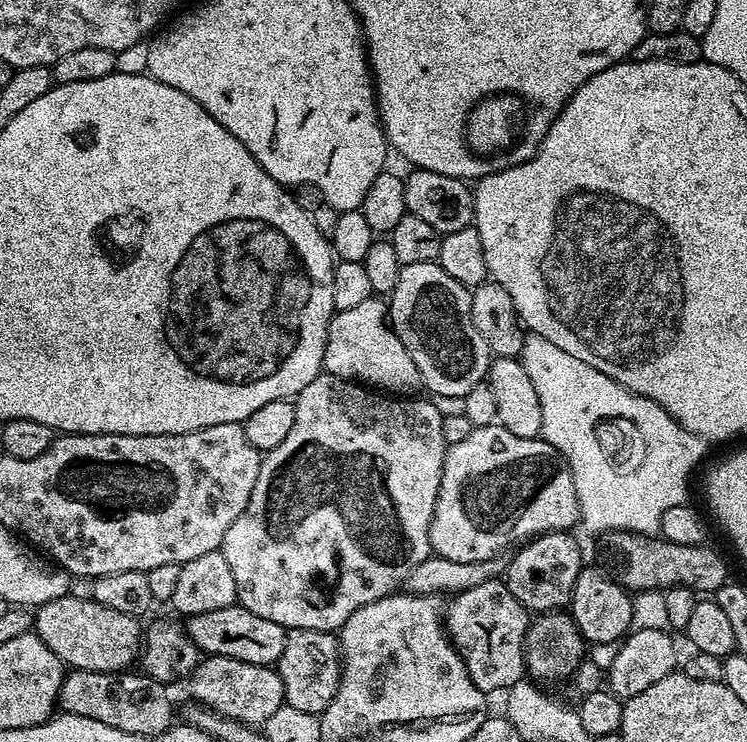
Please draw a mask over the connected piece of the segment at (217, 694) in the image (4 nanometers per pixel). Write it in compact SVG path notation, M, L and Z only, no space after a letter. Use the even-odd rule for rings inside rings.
M205 655L196 665L187 684L192 691L191 699L197 705L244 725L262 726L266 718L274 714L274 710L284 705L282 678L275 667L267 664L251 664L238 658Z

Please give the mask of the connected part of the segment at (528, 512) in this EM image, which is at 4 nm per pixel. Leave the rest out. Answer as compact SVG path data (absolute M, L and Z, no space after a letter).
M497 422L473 428L462 442L447 445L442 482L430 522L430 546L435 555L450 562L495 560L503 548L511 549L539 536L541 532L575 529L579 518L580 507L578 494L574 490L574 478L560 452L554 450L554 446L547 444L543 438L518 438L518 434L510 434L510 430Z

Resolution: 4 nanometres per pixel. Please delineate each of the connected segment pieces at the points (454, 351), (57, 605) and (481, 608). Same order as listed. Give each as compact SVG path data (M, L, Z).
M418 262L403 265L398 274L398 282L390 293L390 323L398 334L402 346L406 346L406 354L418 366L420 383L431 395L465 396L474 386L478 386L487 377L490 363L490 353L486 342L482 342L482 334L474 330L474 318L470 318L469 289L463 288L446 270L442 270L439 263Z
M69 594L39 605L34 612L34 631L58 654L69 669L87 672L122 672L137 663L142 651L142 624L137 617L110 610L87 595Z
M503 579L487 580L482 586L457 592L446 604L446 635L468 668L468 677L486 694L507 690L525 679L524 639L530 613L510 594Z

